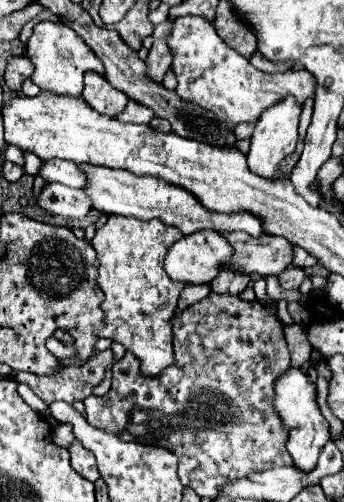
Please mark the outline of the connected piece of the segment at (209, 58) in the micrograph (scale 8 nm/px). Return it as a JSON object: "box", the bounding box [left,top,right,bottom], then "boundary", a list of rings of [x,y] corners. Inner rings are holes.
{"box":[169,16,315,130],"boundary":[[[185,16],[175,20],[169,36],[173,50],[173,72],[177,76],[177,92],[183,100],[191,100],[205,110],[211,110],[219,120],[233,130],[241,122],[255,124],[259,116],[277,102],[293,96],[301,106],[315,96],[315,80],[309,72],[265,74],[251,66],[251,62],[233,50],[215,30],[213,22],[203,16]]]}

